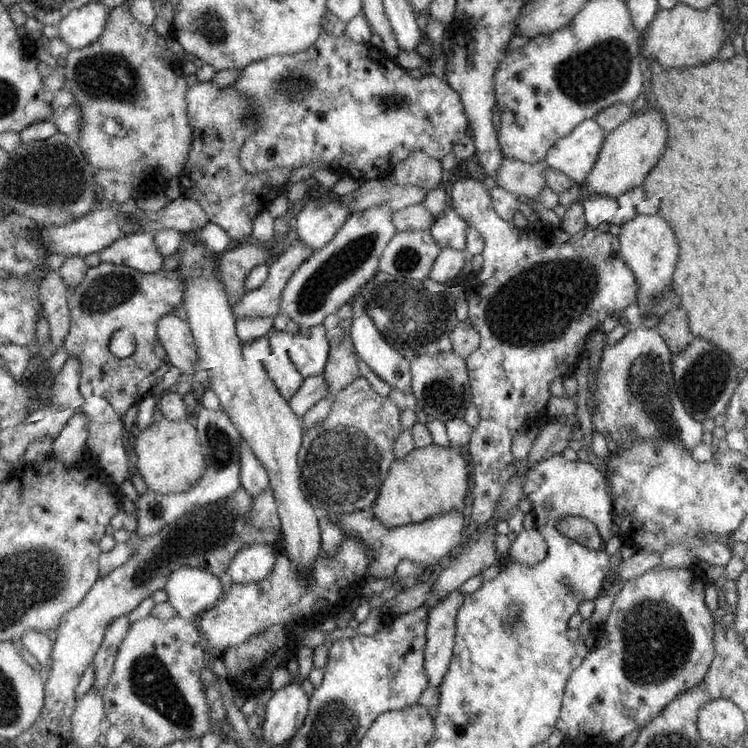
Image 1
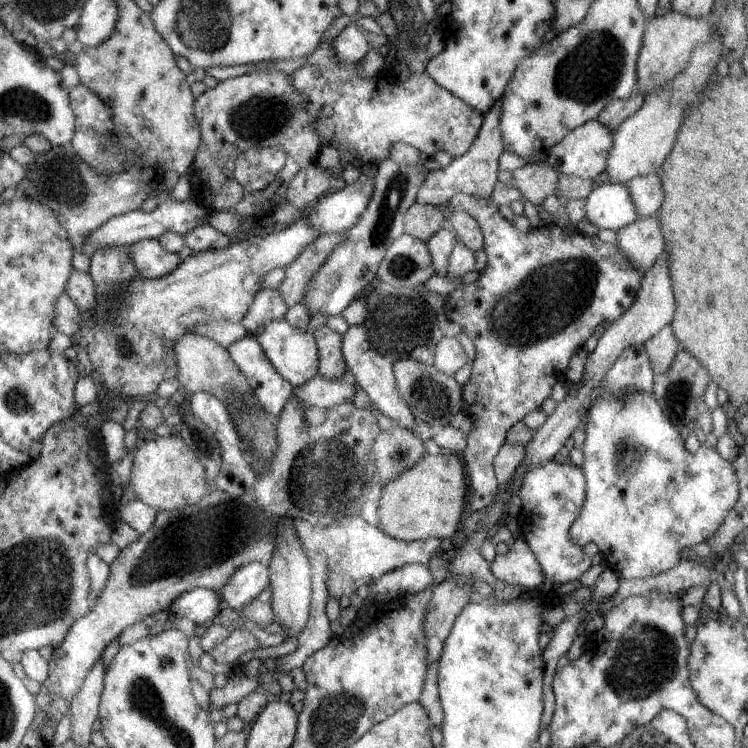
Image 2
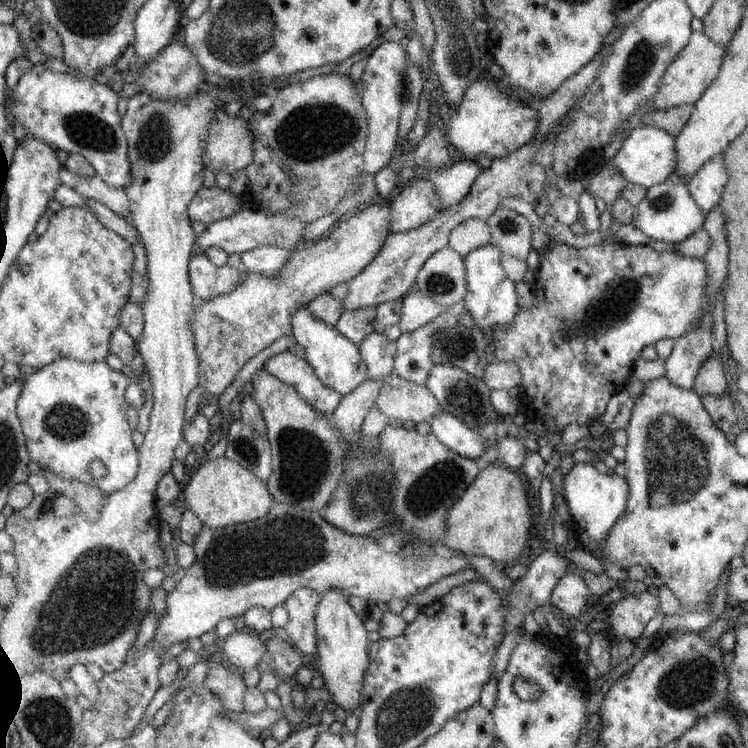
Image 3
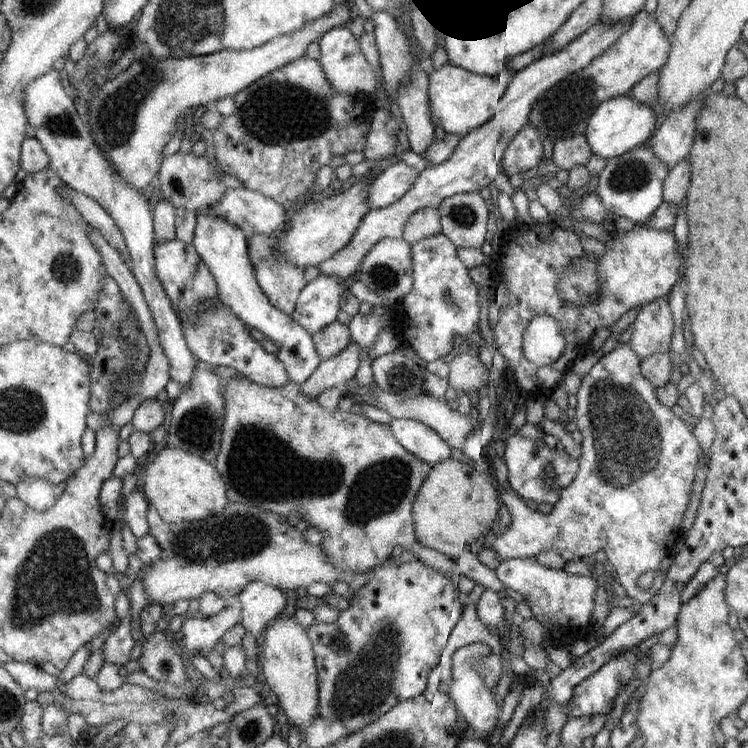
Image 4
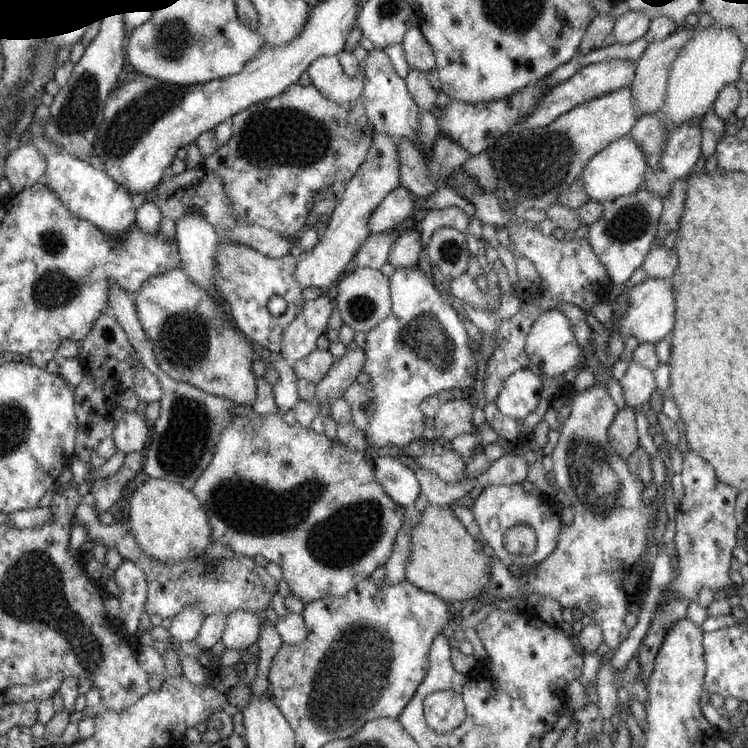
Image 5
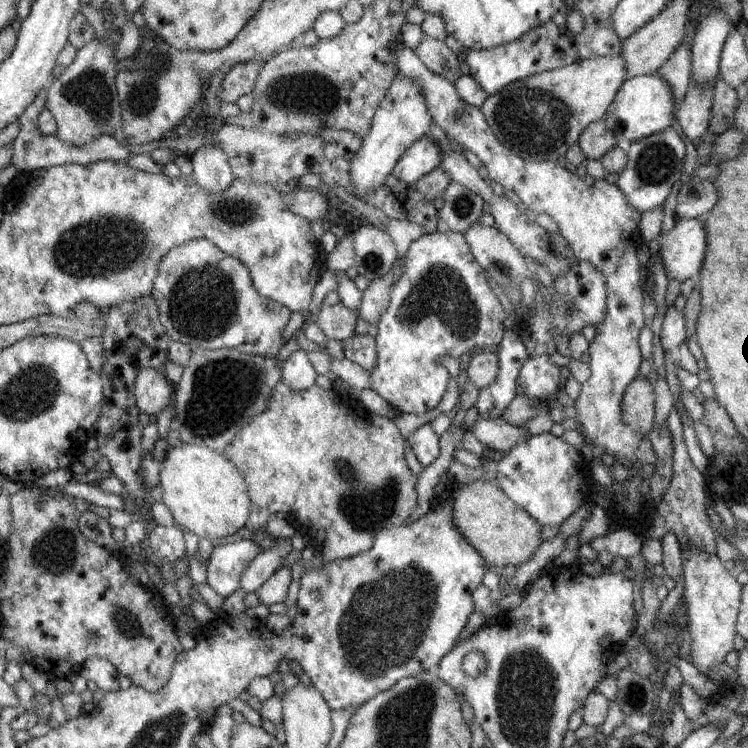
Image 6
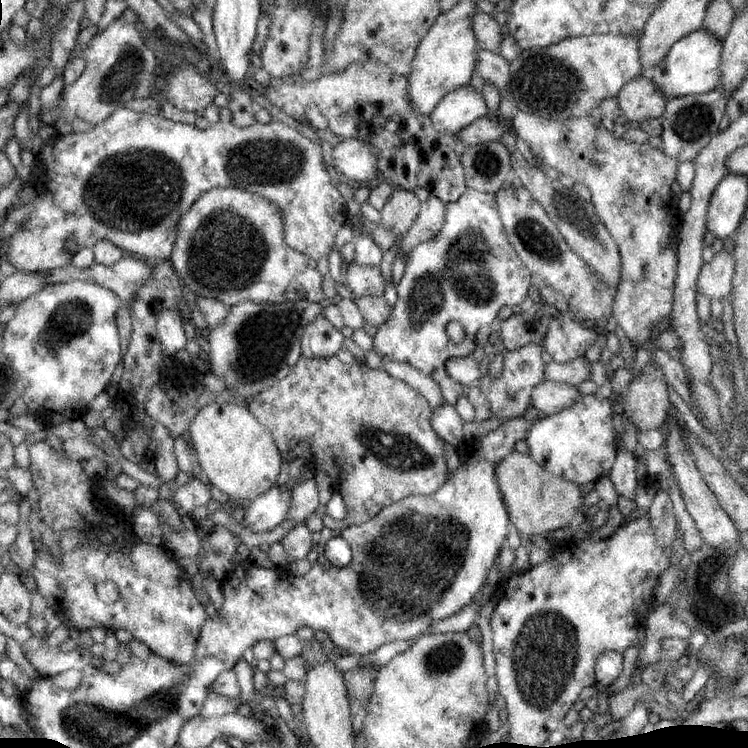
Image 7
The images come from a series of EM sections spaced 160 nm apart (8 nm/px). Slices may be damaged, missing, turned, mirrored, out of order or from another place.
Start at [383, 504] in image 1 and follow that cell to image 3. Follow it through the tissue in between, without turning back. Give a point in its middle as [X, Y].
[492, 520]

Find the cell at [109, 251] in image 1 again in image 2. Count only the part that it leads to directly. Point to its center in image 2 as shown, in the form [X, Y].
[152, 261]

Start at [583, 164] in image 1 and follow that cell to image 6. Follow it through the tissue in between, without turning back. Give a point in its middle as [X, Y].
[645, 105]

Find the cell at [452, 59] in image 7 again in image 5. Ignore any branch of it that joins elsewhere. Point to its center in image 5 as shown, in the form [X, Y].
[347, 230]

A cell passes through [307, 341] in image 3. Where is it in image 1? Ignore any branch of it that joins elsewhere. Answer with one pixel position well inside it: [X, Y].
[310, 347]

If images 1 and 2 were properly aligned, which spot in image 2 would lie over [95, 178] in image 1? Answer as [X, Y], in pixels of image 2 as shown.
[97, 184]

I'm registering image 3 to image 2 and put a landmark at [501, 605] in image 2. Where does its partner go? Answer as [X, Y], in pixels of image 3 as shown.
[552, 620]

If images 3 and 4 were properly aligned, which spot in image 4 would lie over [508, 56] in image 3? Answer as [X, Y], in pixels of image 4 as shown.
[462, 49]

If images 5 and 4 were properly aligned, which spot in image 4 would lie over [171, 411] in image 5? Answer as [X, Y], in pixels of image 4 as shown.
[192, 384]

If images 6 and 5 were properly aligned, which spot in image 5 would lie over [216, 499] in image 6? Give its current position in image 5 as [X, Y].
[191, 535]

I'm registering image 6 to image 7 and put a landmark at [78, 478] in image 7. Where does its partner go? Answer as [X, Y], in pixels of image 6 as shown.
[60, 529]

